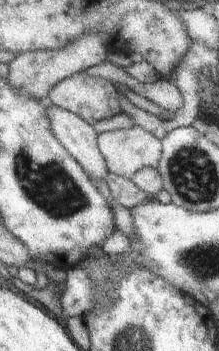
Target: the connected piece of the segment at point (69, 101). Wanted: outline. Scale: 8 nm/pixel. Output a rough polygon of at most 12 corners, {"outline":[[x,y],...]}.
{"outline":[[85,71],[58,82],[49,102],[92,126],[122,113],[113,83]]}

